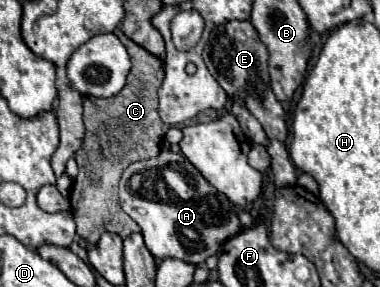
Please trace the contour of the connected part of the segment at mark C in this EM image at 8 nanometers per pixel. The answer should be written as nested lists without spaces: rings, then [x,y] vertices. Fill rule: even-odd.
[[[117,27],[113,31],[119,41],[123,41],[129,59],[133,63],[127,85],[109,99],[83,97],[83,121],[85,121],[85,141],[75,153],[79,175],[75,177],[71,189],[71,213],[77,223],[79,237],[99,237],[103,231],[113,233],[139,233],[139,225],[123,213],[117,199],[117,183],[127,169],[127,165],[159,155],[159,143],[167,129],[173,127],[161,121],[157,113],[157,91],[163,83],[165,67],[163,59],[147,53],[147,49],[135,45],[123,31]],[[141,149],[141,153],[139,153]]]

